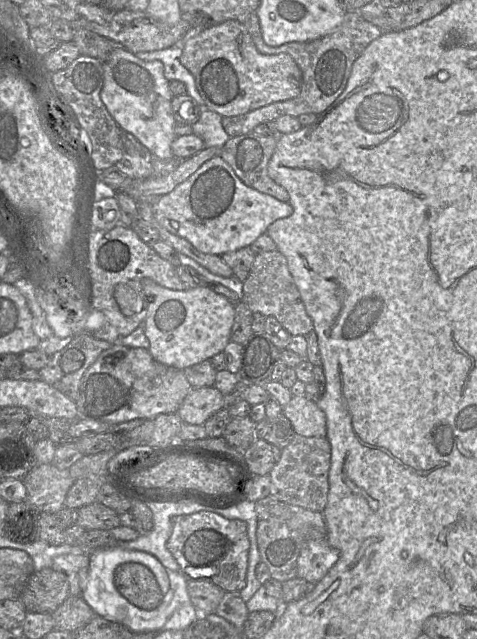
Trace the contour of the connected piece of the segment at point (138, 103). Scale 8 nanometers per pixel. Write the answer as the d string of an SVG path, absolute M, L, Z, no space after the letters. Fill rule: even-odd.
M124 47L113 49L103 63L100 98L118 126L134 135L153 158L173 158L171 144L176 138L171 101L173 95L159 60L145 61Z

